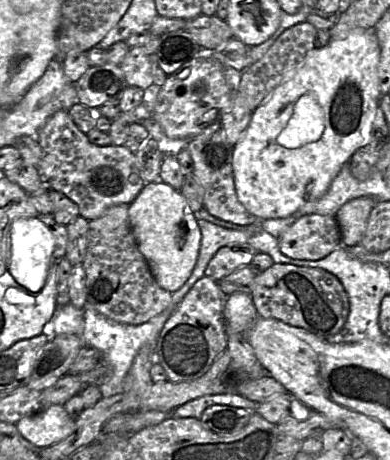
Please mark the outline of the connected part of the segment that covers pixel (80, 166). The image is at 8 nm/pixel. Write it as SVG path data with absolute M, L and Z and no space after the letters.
M59 110L41 130L38 143L41 159L37 166L40 181L48 181L55 191L64 193L79 207L88 221L102 216L111 206L131 204L146 185L140 175L135 153L124 145L97 146L80 131L69 111Z

